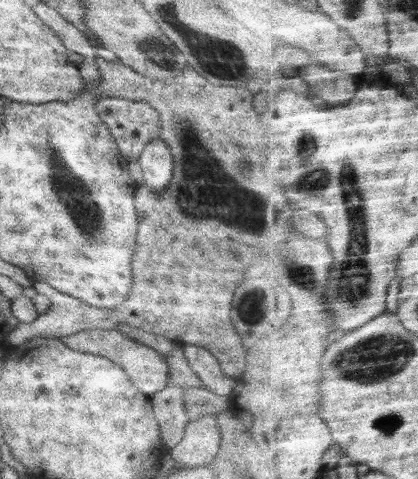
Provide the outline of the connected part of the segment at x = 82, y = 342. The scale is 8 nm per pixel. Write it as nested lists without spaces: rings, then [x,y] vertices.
[[[92,328],[82,330],[76,334],[64,336],[61,339],[66,347],[74,351],[88,352],[94,355],[100,355],[114,361],[120,365],[126,372],[129,379],[136,385],[136,389],[144,395],[151,396],[153,393],[162,391],[166,386],[171,384],[169,379],[169,363],[160,352],[146,346],[130,336],[126,336],[120,330]]]

